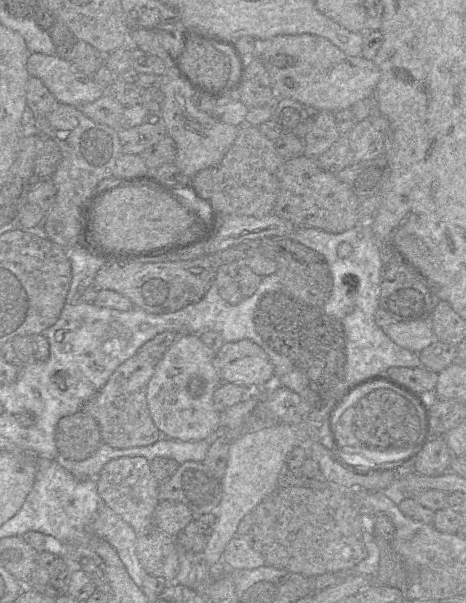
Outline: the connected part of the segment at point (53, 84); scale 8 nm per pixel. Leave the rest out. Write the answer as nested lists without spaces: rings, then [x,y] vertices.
[[[31,53],[27,59],[26,66],[30,77],[38,78],[61,104],[80,107],[94,102],[106,94],[106,91],[93,80],[92,76],[79,71],[68,60],[56,54]]]

